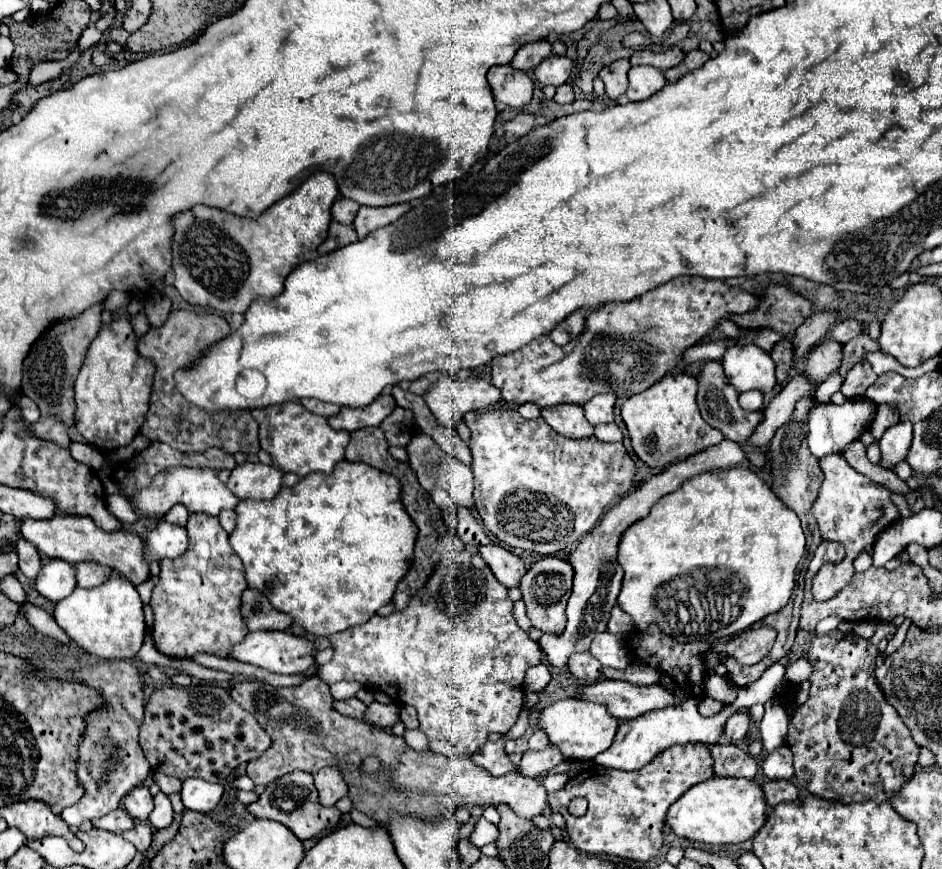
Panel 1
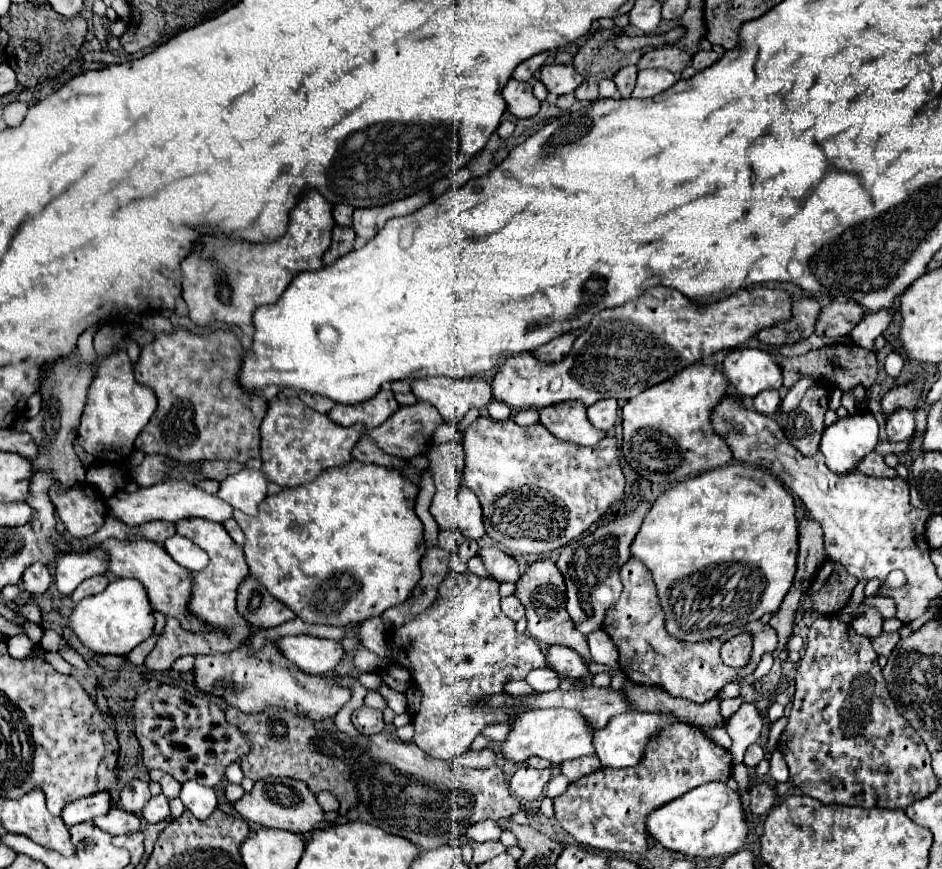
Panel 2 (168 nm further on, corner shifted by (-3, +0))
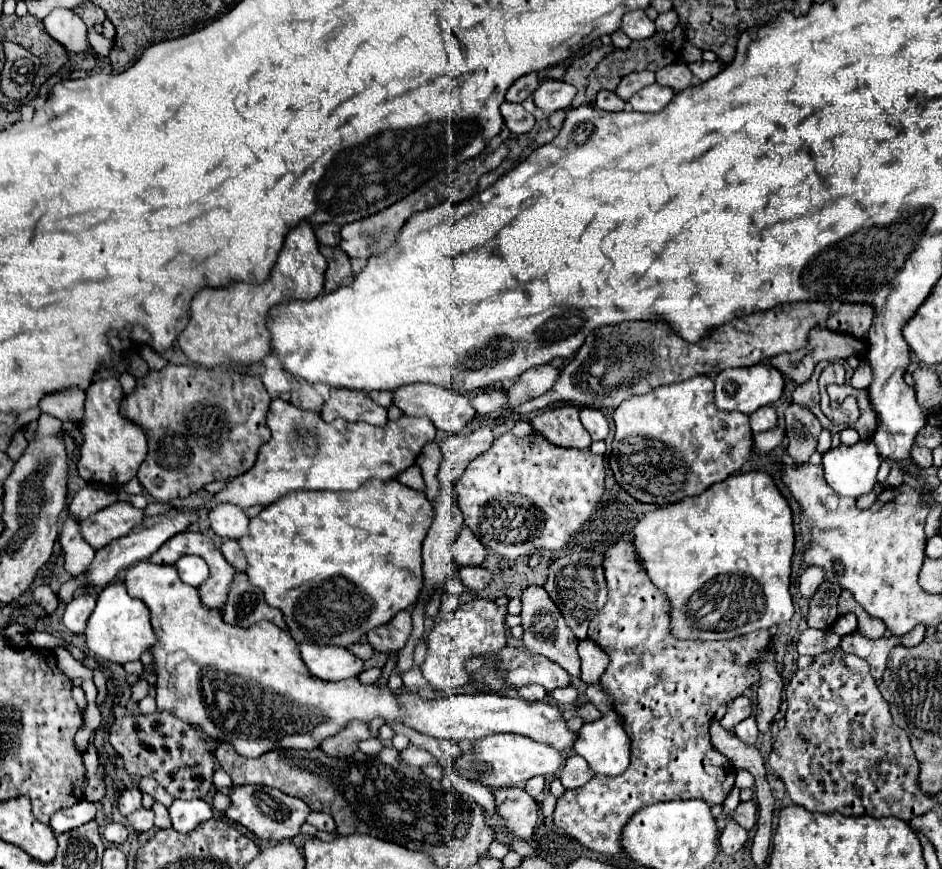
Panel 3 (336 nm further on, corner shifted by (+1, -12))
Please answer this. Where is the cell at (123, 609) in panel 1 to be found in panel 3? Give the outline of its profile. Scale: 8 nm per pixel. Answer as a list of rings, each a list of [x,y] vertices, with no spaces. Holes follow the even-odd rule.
[[[123,582],[119,584],[109,584],[97,598],[97,608],[93,610],[87,630],[87,648],[93,652],[93,656],[101,662],[115,662],[115,664],[125,664],[131,660],[139,660],[139,656],[145,650],[151,650],[157,644],[157,636],[153,632],[153,626],[149,622],[149,608],[127,594],[127,588]]]

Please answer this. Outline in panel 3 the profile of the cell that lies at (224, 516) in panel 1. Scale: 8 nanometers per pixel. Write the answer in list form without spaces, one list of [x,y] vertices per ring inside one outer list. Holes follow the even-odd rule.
[[[225,540],[223,546],[221,546],[221,554],[231,566],[237,568],[237,572],[245,572],[247,570],[247,562],[245,562],[243,550],[239,548],[237,540]]]

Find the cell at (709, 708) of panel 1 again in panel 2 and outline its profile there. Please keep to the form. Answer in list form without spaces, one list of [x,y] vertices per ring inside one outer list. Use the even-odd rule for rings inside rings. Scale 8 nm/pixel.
[[[733,698],[733,700],[721,700],[721,716],[729,718],[731,714],[735,714],[739,710],[739,706],[743,704],[741,698]]]

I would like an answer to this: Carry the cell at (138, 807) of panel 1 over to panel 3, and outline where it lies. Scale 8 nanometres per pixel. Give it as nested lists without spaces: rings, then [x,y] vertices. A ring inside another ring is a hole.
[[[127,788],[119,796],[119,810],[123,816],[133,814],[141,808],[141,790],[139,788]]]

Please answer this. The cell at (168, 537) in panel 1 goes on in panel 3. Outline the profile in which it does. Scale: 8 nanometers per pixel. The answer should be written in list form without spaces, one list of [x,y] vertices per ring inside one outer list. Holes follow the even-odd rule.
[[[183,556],[175,564],[179,578],[189,586],[199,586],[209,576],[209,566],[201,556]]]

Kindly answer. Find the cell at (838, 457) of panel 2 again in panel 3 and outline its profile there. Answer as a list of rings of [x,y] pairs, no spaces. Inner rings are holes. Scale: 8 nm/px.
[[[861,440],[851,448],[841,444],[823,456],[825,482],[841,496],[859,498],[877,486],[879,464],[881,456],[871,440]]]

